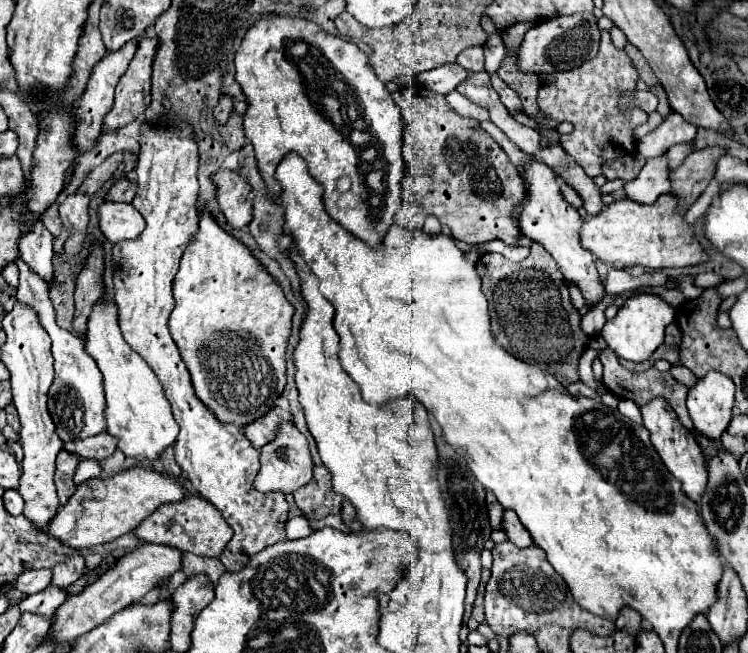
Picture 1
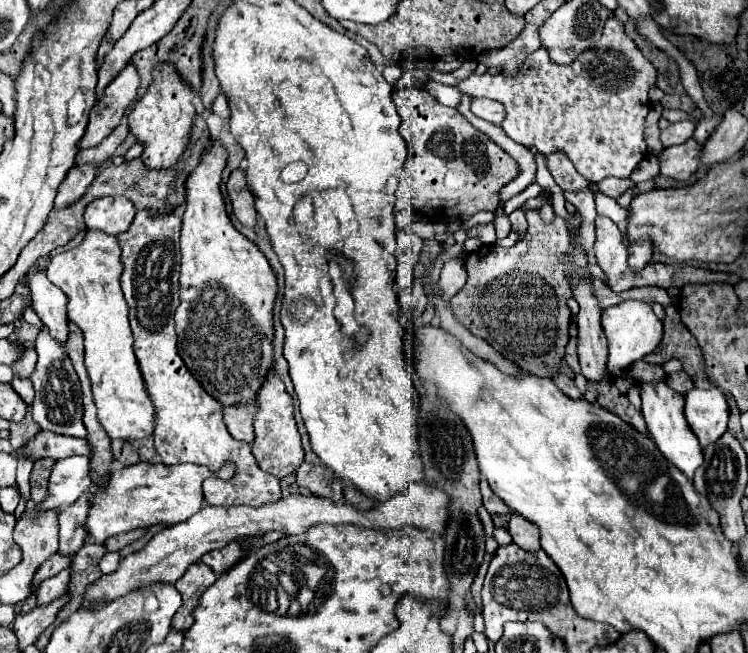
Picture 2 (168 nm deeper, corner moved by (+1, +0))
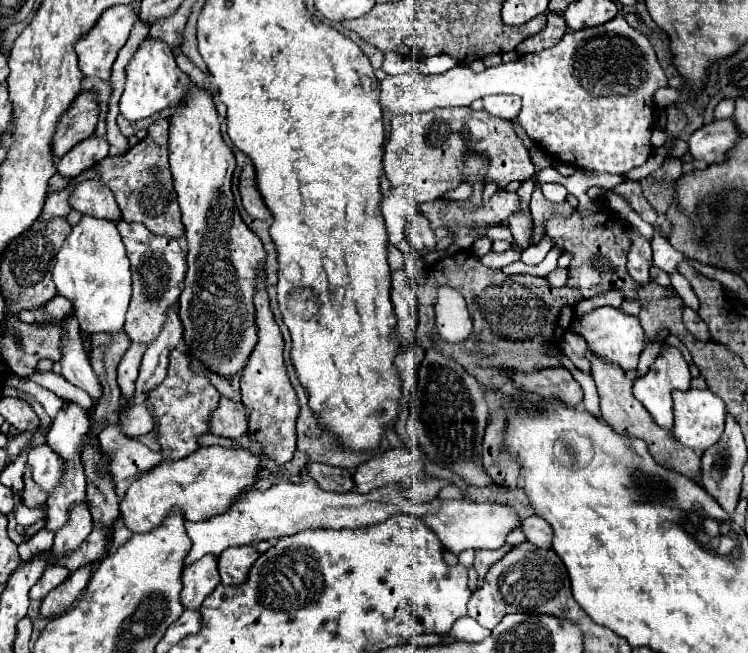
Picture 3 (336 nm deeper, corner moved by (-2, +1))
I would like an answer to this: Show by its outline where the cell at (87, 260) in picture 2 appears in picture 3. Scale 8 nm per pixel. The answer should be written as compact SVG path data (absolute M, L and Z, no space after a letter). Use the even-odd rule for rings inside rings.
M83 215L57 253L53 283L57 287L57 295L73 303L73 315L79 319L83 333L115 335L123 331L131 299L131 271L117 225L113 221Z

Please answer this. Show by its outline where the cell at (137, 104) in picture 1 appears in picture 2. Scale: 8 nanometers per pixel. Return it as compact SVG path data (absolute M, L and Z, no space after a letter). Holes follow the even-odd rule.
M126 66L118 72L118 76L106 86L102 100L98 100L90 110L90 120L84 136L80 138L80 148L98 146L100 140L114 130L126 106L136 100L138 84L140 78L136 78L136 70L132 70L132 66Z

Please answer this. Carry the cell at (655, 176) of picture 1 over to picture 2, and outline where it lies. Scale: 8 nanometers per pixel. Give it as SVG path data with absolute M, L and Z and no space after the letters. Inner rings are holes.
M694 138L678 146L668 146L660 154L660 174L676 180L688 180L700 168L700 150L702 144L698 144Z

